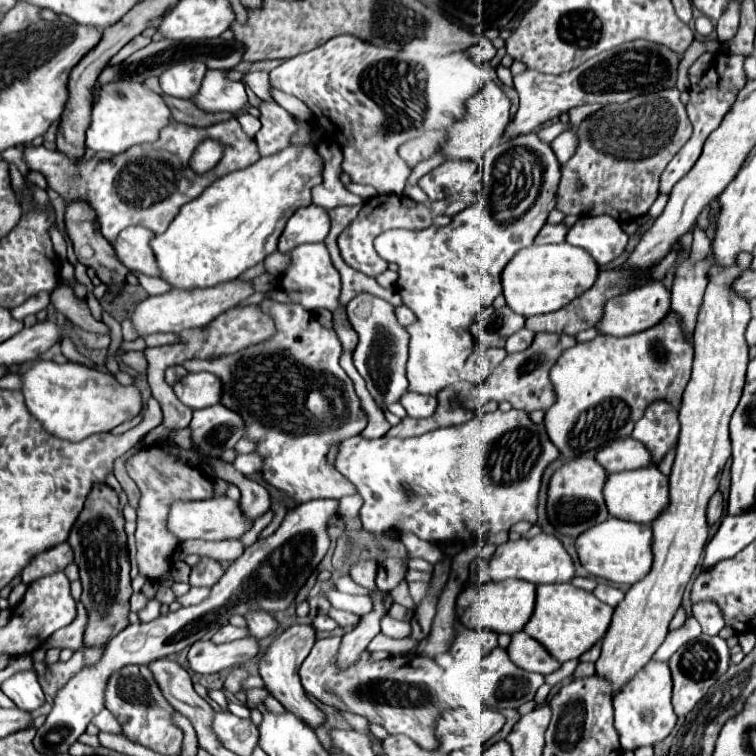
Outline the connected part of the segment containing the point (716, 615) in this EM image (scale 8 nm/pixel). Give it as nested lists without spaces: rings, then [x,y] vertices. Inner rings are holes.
[[[696,603],[692,607],[692,617],[700,623],[702,633],[706,635],[718,635],[718,631],[724,627],[724,619],[720,613],[720,607],[716,603]]]

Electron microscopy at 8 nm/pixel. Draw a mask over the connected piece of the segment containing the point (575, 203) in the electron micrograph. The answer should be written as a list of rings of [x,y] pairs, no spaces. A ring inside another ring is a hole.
[[[666,89],[650,95],[638,95],[622,105],[606,105],[598,113],[588,115],[576,129],[578,147],[568,163],[560,167],[560,185],[556,195],[556,209],[564,215],[610,215],[620,223],[640,219],[648,213],[658,197],[660,175],[680,147],[690,139],[690,121],[686,107],[680,103],[678,89]],[[582,183],[582,189],[576,185]]]

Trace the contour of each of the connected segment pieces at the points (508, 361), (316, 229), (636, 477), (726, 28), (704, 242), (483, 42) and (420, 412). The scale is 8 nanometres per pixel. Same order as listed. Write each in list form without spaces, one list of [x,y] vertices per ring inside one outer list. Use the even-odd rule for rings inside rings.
[[[536,335],[534,343],[526,351],[506,355],[506,359],[500,365],[496,365],[488,377],[488,379],[496,379],[496,389],[494,389],[496,401],[510,401],[512,407],[528,413],[534,409],[546,411],[556,399],[548,379],[548,371],[562,355],[562,351],[572,345],[576,345],[576,341],[570,335]]]
[[[308,205],[304,209],[298,209],[286,223],[280,241],[278,251],[286,253],[290,247],[298,247],[302,243],[320,243],[326,239],[330,231],[330,219],[326,209],[318,205]]]
[[[642,467],[638,471],[620,471],[610,473],[604,485],[604,499],[612,517],[622,521],[650,525],[670,503],[670,487],[668,477],[658,467]]]
[[[730,3],[730,7],[724,11],[722,19],[716,21],[716,33],[720,43],[730,43],[738,31],[738,11],[740,5],[738,3]]]
[[[695,226],[693,231],[693,242],[691,246],[692,261],[699,261],[707,256],[711,250],[711,242],[706,235],[705,229]]]
[[[480,37],[480,41],[478,41],[476,45],[472,45],[472,47],[468,49],[468,53],[470,53],[470,57],[472,57],[476,63],[486,63],[486,61],[490,61],[490,59],[496,55],[496,49],[494,49],[494,45],[490,43],[488,37]]]
[[[407,392],[400,400],[407,415],[416,419],[430,417],[436,411],[436,397],[432,395],[420,395],[416,392]]]

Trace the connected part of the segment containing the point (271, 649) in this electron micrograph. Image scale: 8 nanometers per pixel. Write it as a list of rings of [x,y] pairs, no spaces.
[[[290,625],[276,635],[272,635],[270,645],[262,651],[260,663],[258,663],[258,673],[266,683],[266,689],[294,715],[298,715],[306,725],[318,727],[324,721],[324,713],[306,697],[302,685],[300,685],[300,675],[298,669],[306,655],[310,653],[310,647],[316,643],[316,633],[312,625]]]

